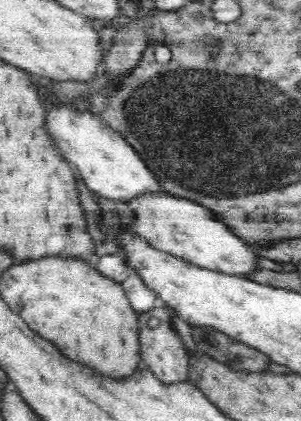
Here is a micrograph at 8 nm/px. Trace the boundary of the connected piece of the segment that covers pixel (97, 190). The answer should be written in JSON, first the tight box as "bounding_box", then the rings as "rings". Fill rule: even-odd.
{"bounding_box":[47,104,163,203],"rings":[[[57,104],[47,113],[47,130],[55,139],[56,150],[72,164],[87,186],[87,191],[115,203],[131,202],[142,194],[163,192],[159,179],[148,169],[134,147],[99,116]]]}

